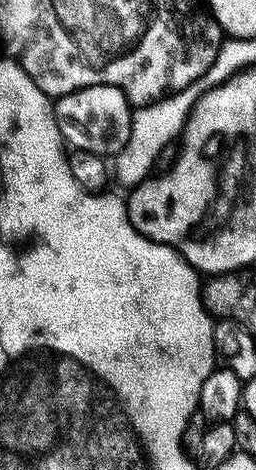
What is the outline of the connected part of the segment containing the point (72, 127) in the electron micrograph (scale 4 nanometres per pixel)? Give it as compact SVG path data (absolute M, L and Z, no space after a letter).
M110 85L79 87L55 100L54 110L60 135L69 148L95 155L115 157L127 143L131 133L133 108L122 89Z

